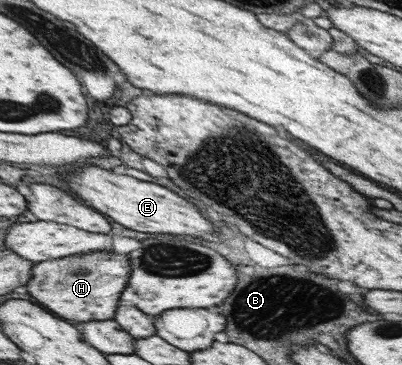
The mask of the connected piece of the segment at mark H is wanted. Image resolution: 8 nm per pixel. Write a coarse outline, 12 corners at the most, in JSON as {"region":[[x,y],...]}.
{"region":[[90,252],[34,268],[28,292],[76,322],[112,320],[126,254]]}

